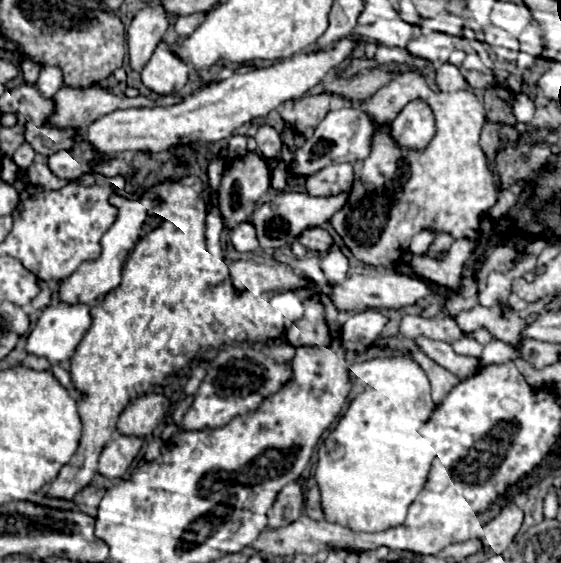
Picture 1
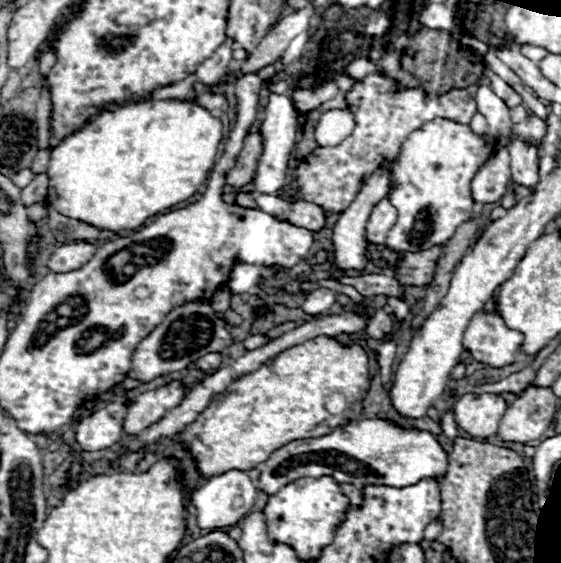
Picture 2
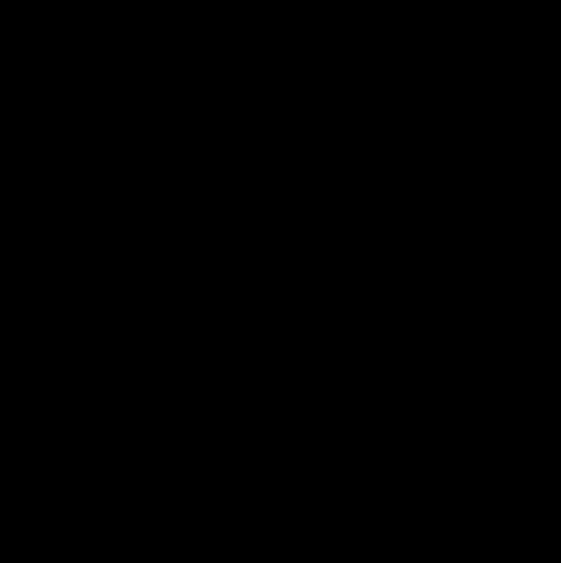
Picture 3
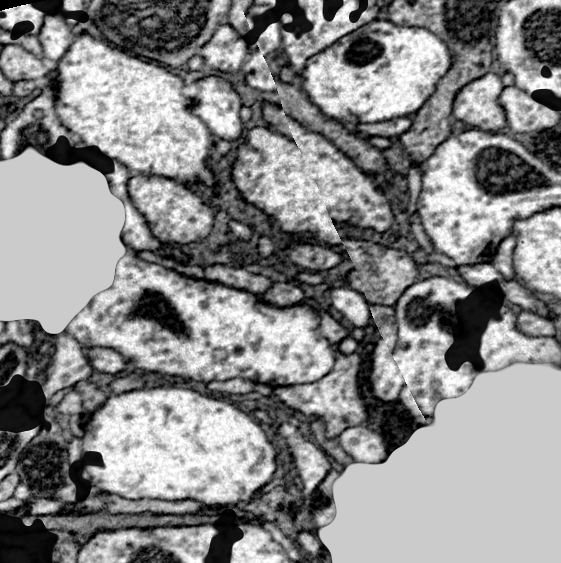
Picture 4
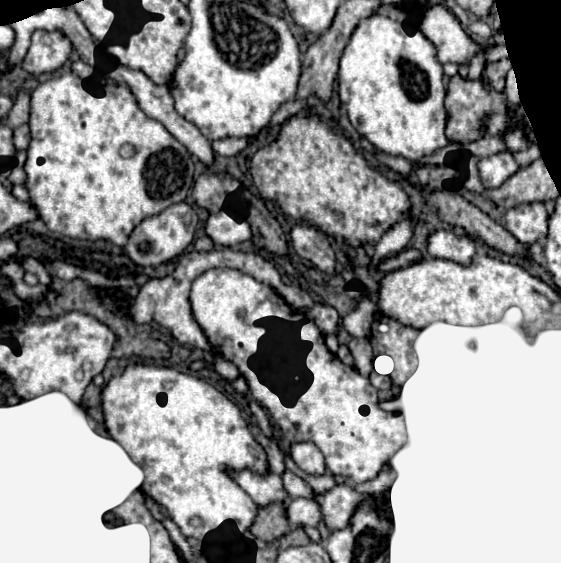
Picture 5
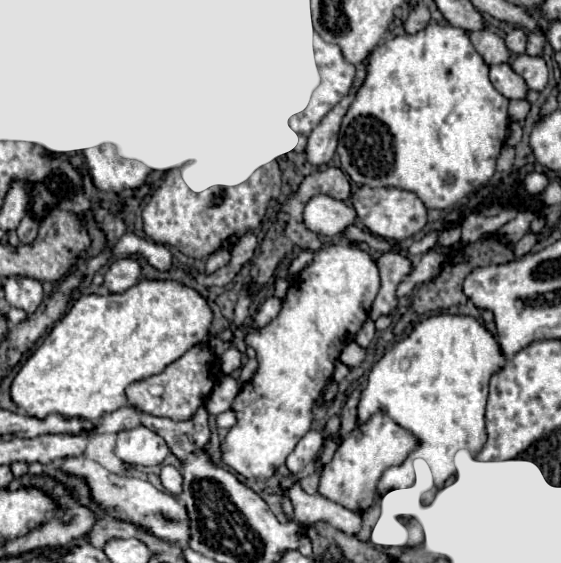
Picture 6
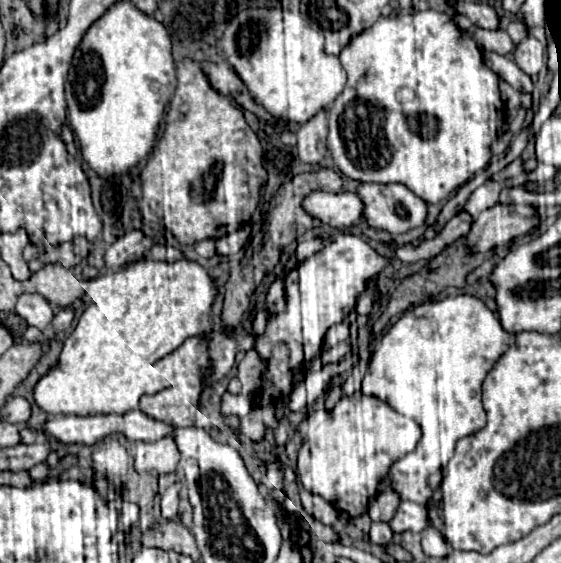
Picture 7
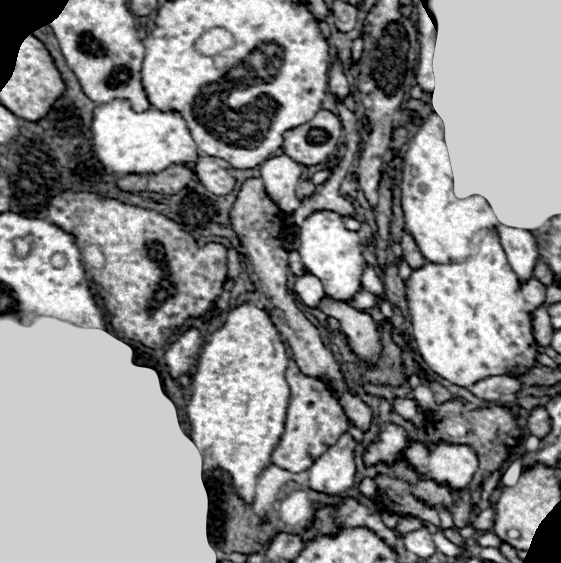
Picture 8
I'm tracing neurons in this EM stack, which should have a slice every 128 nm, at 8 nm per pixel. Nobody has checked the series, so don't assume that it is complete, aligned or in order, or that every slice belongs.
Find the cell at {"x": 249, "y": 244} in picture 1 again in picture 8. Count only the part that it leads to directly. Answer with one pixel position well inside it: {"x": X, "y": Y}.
{"x": 281, "y": 174}

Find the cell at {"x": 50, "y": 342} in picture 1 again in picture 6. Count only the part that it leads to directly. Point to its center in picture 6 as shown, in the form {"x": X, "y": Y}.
{"x": 125, "y": 273}

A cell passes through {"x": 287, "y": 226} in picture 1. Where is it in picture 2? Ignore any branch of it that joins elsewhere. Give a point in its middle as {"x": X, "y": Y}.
{"x": 348, "y": 252}

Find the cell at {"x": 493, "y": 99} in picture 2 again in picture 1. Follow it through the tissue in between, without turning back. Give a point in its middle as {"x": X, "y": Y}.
{"x": 449, "y": 78}

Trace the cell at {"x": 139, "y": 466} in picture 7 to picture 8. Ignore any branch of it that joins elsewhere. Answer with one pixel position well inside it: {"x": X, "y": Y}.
{"x": 335, "y": 472}

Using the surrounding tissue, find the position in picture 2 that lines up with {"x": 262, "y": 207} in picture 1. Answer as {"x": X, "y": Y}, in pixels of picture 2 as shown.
{"x": 342, "y": 297}

